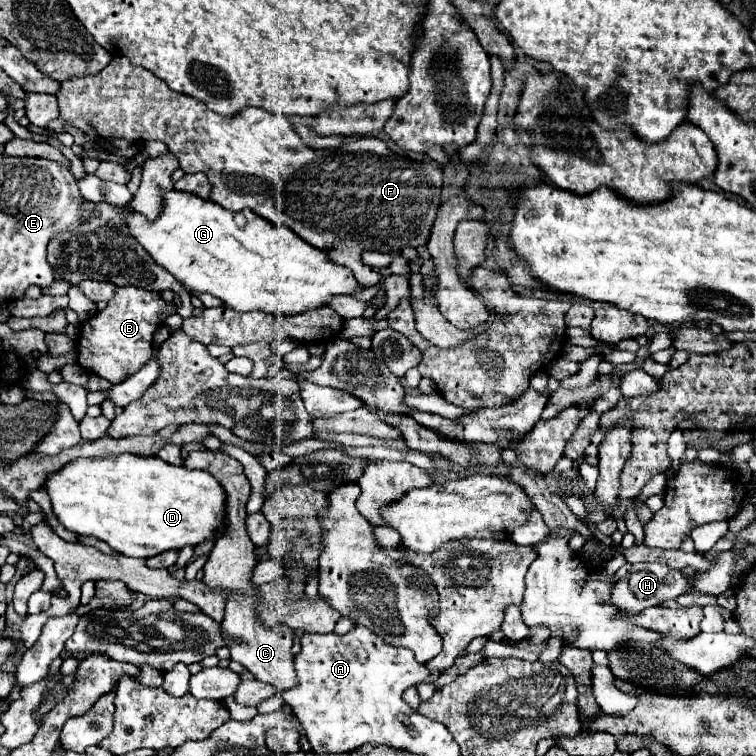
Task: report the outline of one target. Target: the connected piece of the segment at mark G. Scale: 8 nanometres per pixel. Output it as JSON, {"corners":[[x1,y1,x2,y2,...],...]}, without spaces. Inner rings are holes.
{"corners":[[165,190,163,208,155,220,145,218,141,212,131,206,123,208,123,220,127,222,129,232,141,242,141,246,153,256,157,264,167,268,187,290,209,292,223,300,225,306,235,308,239,312,261,310,271,314,299,314,303,310,323,306,333,294,351,294,357,292,359,286,353,278,353,272,345,266,333,264,327,256,303,242,297,234,287,230,285,226,271,226,265,218,259,218,251,210,241,210,239,214,225,210,217,202,209,202,199,198,197,194]]}

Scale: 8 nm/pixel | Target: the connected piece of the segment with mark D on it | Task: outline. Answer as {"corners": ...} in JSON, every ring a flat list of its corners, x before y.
{"corners":[[123,452,107,458,77,458,65,464,63,470,49,474,43,490,51,498,53,514,67,530,79,536,95,536,113,550,133,558,149,558,163,550,181,550,187,544,201,544,205,538,217,536,223,526,225,492,219,482,209,472,171,466,157,456]]}

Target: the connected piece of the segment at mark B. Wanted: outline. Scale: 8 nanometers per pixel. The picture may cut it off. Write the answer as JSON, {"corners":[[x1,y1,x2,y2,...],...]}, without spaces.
{"corners":[[135,286,117,288,115,298,97,312,93,318,79,326,77,338,77,364,89,372,95,372,111,384,123,382,123,378,135,374,153,350,153,334,163,326,165,318,177,310,175,302,167,302,159,292,149,292]]}

